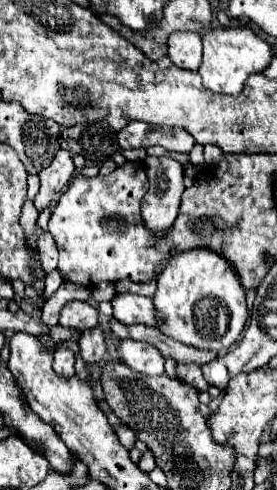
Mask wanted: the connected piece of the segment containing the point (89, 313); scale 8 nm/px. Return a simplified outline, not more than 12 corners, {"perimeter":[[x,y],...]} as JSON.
{"perimeter":[[71,301],[61,309],[63,327],[93,329],[97,309],[87,301]]}

